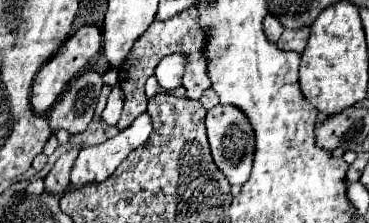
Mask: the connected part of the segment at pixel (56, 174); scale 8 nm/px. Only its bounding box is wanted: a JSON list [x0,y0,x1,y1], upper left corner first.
[43,147,79,195]

